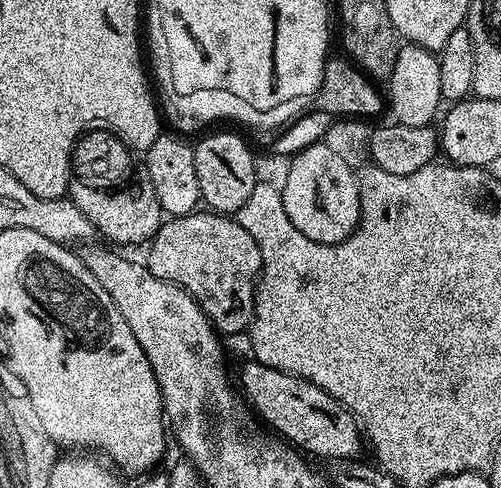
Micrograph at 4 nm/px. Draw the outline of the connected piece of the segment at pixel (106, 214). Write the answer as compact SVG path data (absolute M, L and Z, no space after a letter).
M91 131L88 137L81 140L75 154L70 156L70 166L73 178L70 180L69 198L88 217L99 236L103 235L111 244L114 243L142 243L154 238L158 228L164 222L164 212L160 201L156 201L156 189L152 189L152 181L148 177L145 166L139 156L131 151L121 139L110 134L109 131Z

